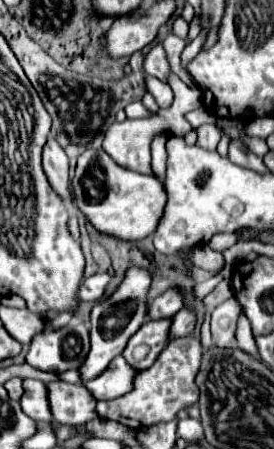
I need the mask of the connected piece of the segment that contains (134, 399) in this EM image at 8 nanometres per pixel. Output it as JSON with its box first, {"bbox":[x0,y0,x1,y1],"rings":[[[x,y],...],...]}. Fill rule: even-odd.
{"bbox":[97,336,201,430],"rings":[[[193,336],[171,340],[151,368],[137,372],[137,380],[133,380],[133,390],[125,396],[107,402],[97,402],[97,414],[105,420],[125,424],[131,430],[141,430],[159,422],[175,420],[179,410],[183,410],[189,404],[197,404],[199,390],[195,386],[195,374],[199,370],[201,352],[201,344]]]}

